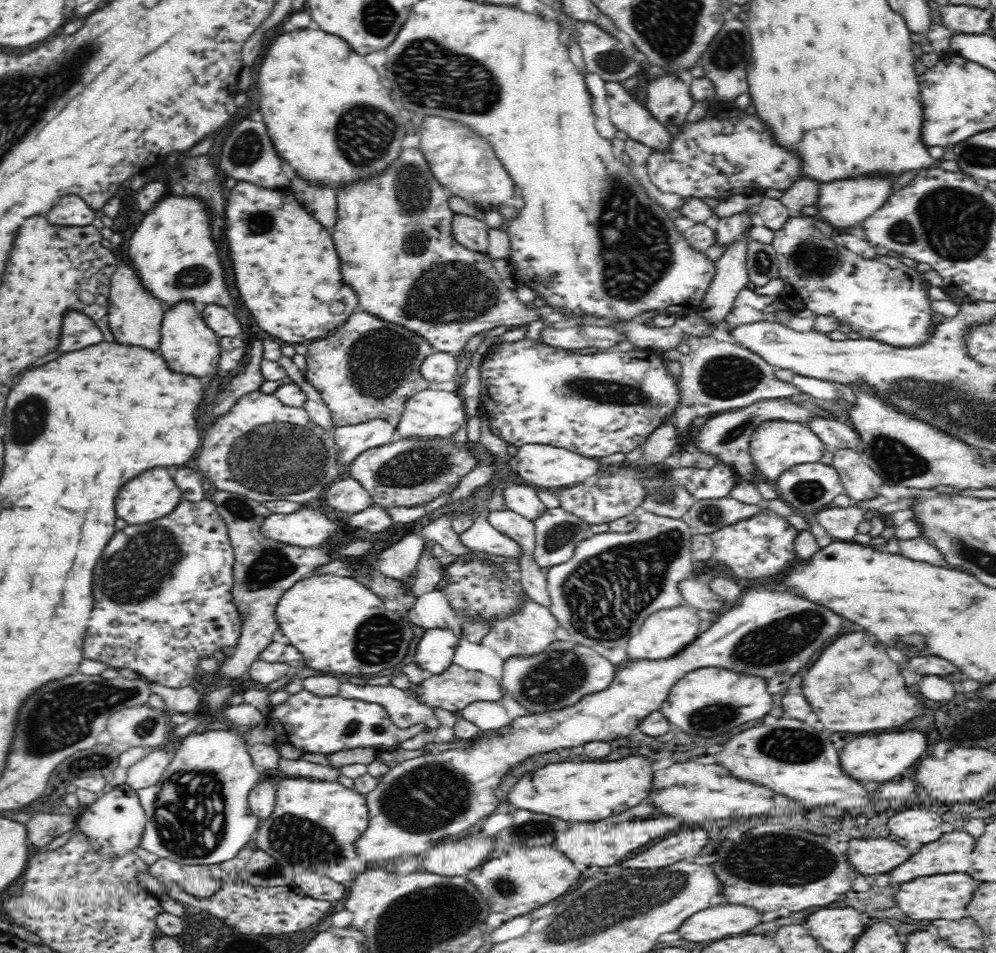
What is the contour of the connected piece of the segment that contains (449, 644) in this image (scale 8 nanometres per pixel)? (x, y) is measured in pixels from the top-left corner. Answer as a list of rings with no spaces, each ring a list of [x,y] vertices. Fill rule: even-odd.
[[[428,628],[417,645],[416,663],[428,673],[442,674],[453,663],[458,643],[460,640],[451,628]]]

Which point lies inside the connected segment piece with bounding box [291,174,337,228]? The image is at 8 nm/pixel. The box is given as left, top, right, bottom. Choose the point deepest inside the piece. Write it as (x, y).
(321, 202)

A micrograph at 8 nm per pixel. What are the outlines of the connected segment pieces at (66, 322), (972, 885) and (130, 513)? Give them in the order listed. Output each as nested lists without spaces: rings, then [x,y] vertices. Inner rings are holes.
[[[68,311],[62,320],[62,340],[58,350],[72,352],[102,342],[104,336],[95,320],[76,311]]]
[[[954,872],[954,874],[934,874],[934,876],[926,876],[926,878],[914,878],[910,882],[904,882],[898,892],[896,892],[896,904],[900,906],[900,910],[914,918],[914,920],[936,920],[936,918],[944,918],[944,920],[958,920],[968,916],[966,906],[974,894],[974,890],[978,888],[980,882],[976,882],[972,876],[962,874],[962,872]]]
[[[154,468],[142,472],[138,478],[130,480],[118,494],[116,514],[130,525],[149,523],[170,514],[182,500],[182,491],[178,488],[168,468]]]

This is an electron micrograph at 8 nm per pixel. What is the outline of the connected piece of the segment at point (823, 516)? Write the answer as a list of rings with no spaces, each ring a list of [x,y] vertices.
[[[831,505],[816,511],[815,516],[833,539],[851,542],[859,533],[858,525],[865,520],[864,513],[854,505],[844,508]]]

